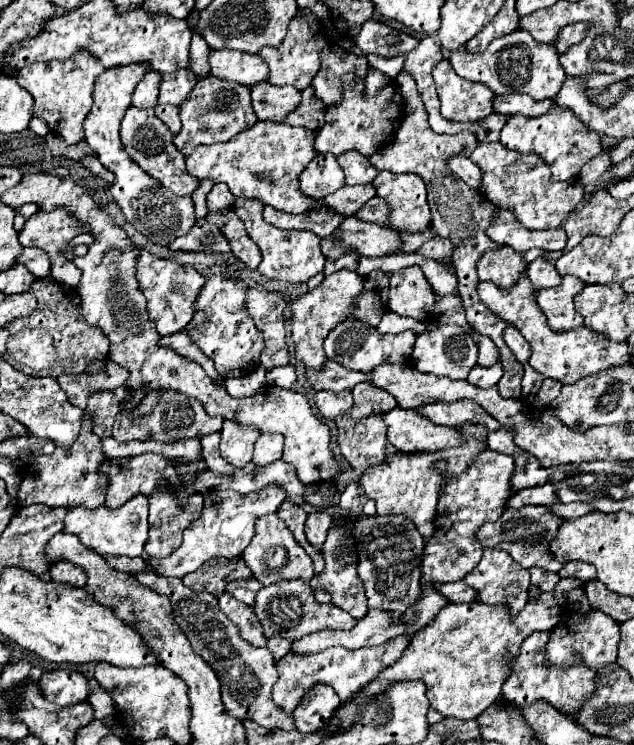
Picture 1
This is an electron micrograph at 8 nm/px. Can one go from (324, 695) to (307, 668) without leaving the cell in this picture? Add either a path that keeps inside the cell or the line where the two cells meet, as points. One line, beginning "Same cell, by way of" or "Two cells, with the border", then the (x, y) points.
Two cells, with the border (293, 716), (296, 706), (300, 704), (305, 692), (317, 684), (330, 685), (336, 691), (342, 703)

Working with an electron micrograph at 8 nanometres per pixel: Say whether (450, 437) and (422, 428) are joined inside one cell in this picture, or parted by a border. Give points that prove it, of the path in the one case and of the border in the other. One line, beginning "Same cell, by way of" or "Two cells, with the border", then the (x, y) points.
Same cell, by way of (436, 431)

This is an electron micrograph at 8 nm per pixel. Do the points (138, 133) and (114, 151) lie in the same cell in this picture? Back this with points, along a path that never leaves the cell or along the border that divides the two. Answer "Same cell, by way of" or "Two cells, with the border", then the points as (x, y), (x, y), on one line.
Two cells, with the border (131, 106), (128, 107), (120, 125), (120, 137), (130, 159), (138, 163), (160, 185), (169, 188), (174, 195), (181, 198), (188, 196)

